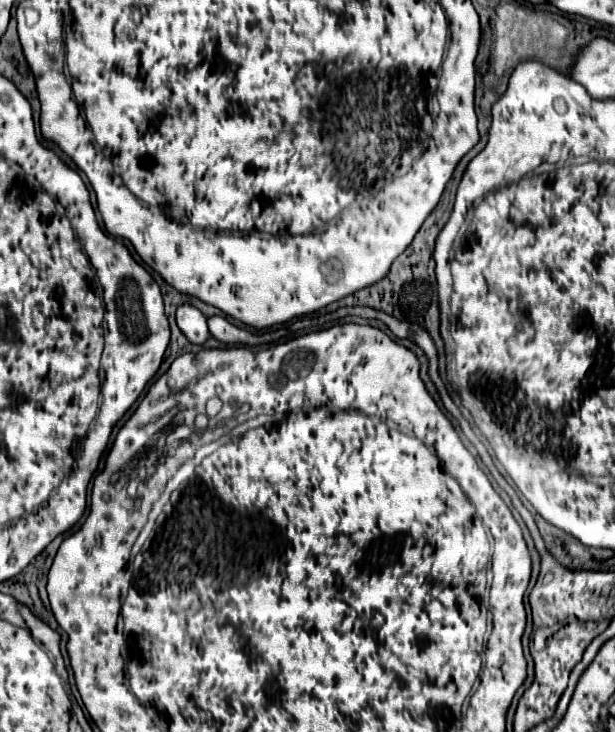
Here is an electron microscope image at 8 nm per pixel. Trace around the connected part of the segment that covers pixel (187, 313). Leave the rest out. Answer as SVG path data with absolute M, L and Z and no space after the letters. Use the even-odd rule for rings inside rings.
M189 303L177 309L177 325L191 343L205 343L209 337L205 315Z

